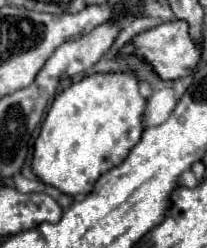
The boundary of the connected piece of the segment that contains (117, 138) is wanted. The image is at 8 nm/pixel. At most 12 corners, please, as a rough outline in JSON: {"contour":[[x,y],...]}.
{"contour":[[94,73],[56,95],[32,171],[86,195],[142,137],[138,77]]}

